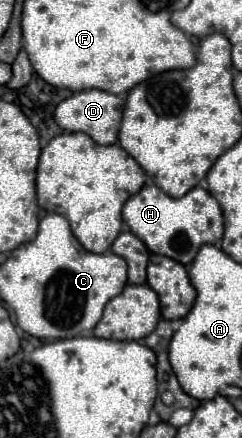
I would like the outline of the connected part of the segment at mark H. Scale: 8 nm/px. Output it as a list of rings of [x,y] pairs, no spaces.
[[[144,185],[136,195],[132,195],[124,203],[122,219],[126,221],[130,231],[138,239],[142,239],[152,253],[166,255],[182,265],[192,263],[202,243],[218,243],[218,239],[222,239],[224,233],[220,205],[202,187],[194,187],[184,197],[174,199],[156,185]]]

